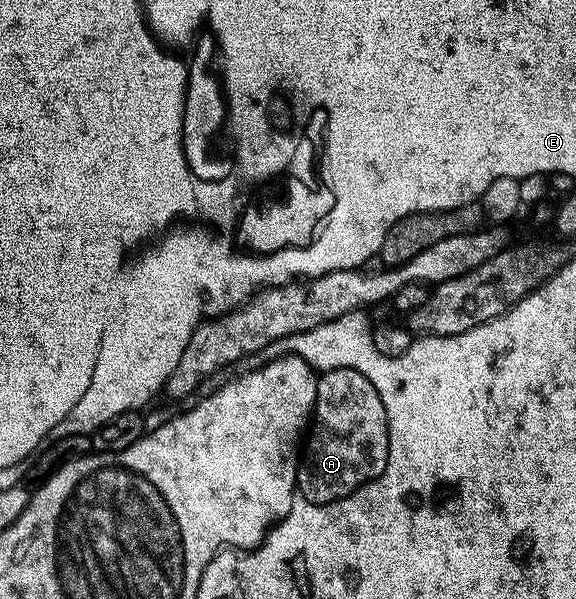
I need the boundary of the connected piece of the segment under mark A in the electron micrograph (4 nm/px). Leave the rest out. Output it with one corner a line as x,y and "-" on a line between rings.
332,367
318,375
318,388
312,422
308,427
310,440
305,440
304,450
298,461
298,482
296,491
308,503
335,503
370,483
380,473
384,473
384,465
388,461
388,421
384,401
380,401
380,393
372,389
372,381
360,373
347,367

